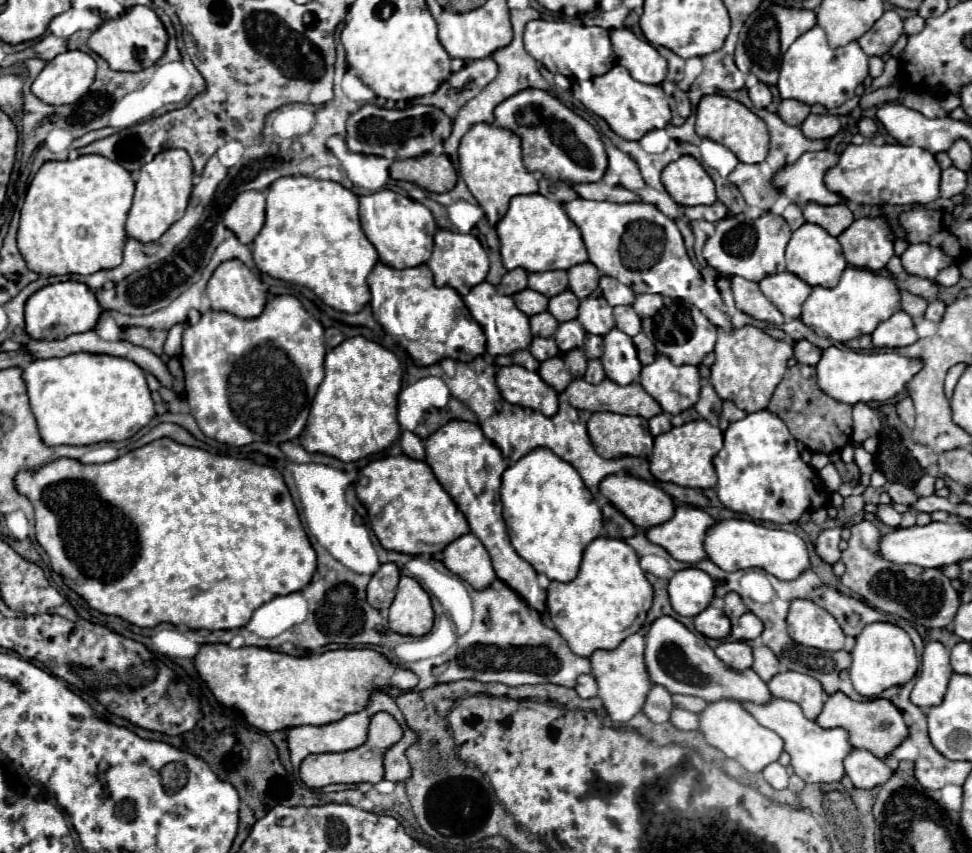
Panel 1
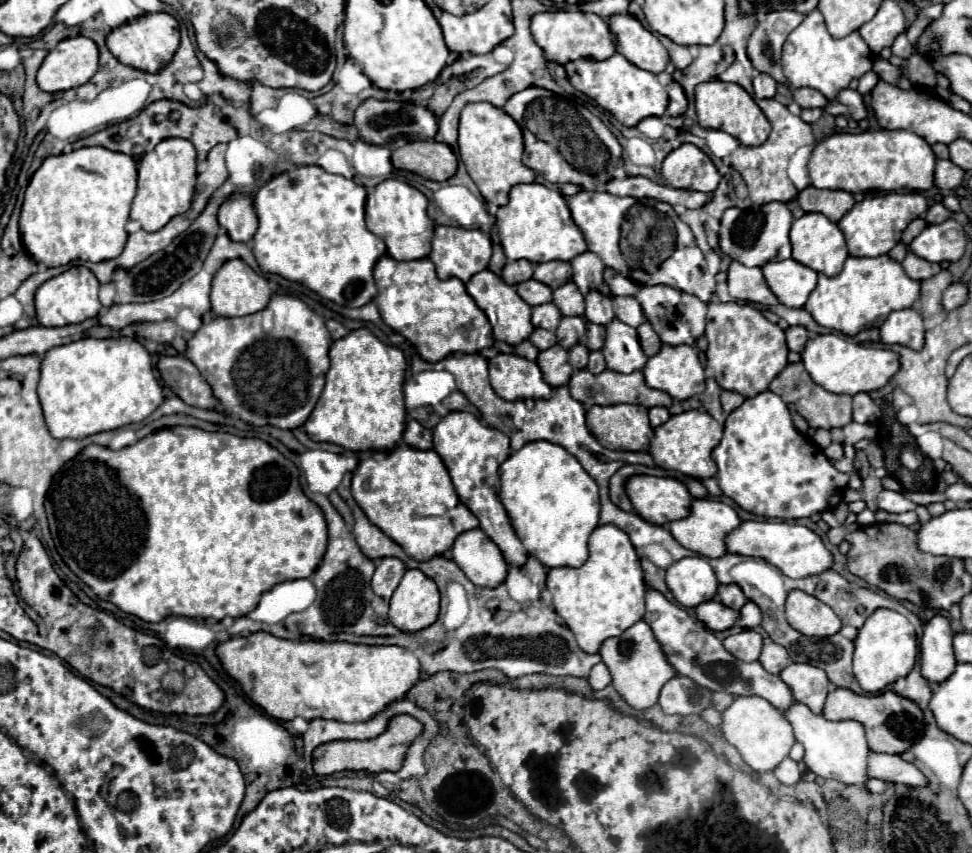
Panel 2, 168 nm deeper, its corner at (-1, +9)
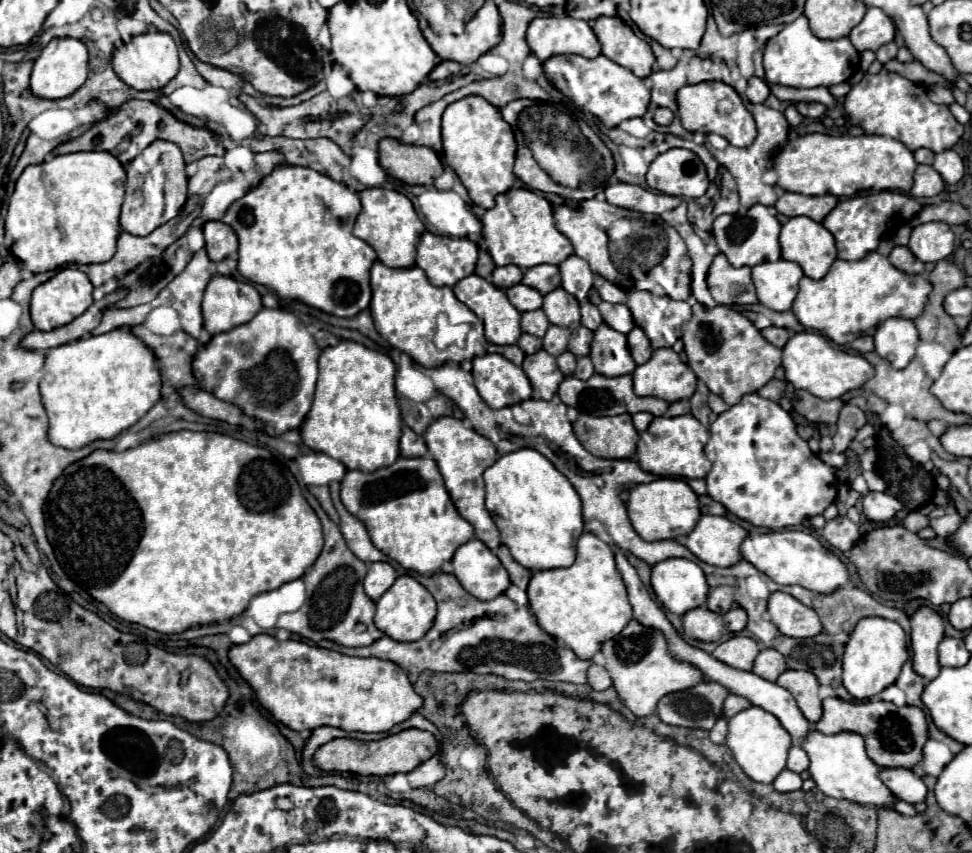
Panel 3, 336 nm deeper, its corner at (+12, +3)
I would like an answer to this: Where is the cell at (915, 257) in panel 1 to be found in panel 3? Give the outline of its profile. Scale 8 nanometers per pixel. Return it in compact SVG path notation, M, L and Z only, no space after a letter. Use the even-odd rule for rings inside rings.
M928 222L912 230L908 248L922 262L940 262L954 252L954 234L946 222Z

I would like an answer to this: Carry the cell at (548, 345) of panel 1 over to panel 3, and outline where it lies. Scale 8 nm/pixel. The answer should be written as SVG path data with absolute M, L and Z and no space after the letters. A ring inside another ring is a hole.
M522 334L518 340L518 346L524 350L524 354L534 354L542 348L542 340L532 334Z

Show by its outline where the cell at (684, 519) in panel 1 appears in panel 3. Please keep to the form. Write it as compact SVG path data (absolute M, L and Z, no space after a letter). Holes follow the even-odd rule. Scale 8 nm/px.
M702 514L700 520L696 522L694 530L692 530L690 534L686 534L686 548L688 548L696 558L700 558L700 560L706 562L706 564L712 564L712 566L732 566L732 564L736 564L738 560L742 560L742 558L740 558L740 544L742 544L742 540L744 540L746 534L748 534L748 532L746 532L740 524L728 520L726 516Z

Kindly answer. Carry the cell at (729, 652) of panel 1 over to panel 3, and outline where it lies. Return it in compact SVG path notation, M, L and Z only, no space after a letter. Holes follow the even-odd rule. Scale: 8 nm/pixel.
M732 636L730 640L716 646L712 656L732 668L752 670L754 658L758 656L760 646L748 636Z

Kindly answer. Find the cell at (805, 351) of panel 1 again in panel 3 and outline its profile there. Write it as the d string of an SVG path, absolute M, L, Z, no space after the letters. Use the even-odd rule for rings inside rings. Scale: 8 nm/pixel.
M770 326L770 328L762 330L762 336L764 336L770 344L774 344L776 348L782 348L782 346L784 346L784 342L788 342L788 338L790 338L792 334L790 334L788 330L784 330L784 328Z

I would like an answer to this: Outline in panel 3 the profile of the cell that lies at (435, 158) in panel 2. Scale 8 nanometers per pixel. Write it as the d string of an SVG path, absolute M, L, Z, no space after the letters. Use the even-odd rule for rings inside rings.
M394 138L380 140L380 166L388 176L406 184L432 186L434 178L444 172L438 154L426 146L402 144Z

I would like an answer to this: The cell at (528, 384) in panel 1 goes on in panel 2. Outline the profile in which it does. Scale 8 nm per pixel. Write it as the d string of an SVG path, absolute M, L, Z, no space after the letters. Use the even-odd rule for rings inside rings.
M497 354L489 360L489 380L503 400L549 398L553 388L543 380L539 366L517 354Z

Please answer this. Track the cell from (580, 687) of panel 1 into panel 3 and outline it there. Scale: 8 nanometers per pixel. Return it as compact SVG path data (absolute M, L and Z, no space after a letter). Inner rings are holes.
M592 664L588 668L588 684L594 688L594 690L606 690L612 686L612 680L608 676L608 672L602 668L602 666L596 666Z

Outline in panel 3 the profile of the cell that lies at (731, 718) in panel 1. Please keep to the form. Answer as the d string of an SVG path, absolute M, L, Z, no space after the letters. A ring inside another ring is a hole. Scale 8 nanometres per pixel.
M750 706L728 720L726 746L732 750L740 768L754 782L770 784L786 768L786 754L788 754L788 748L792 746L792 740L776 716L772 716L770 712L758 706Z

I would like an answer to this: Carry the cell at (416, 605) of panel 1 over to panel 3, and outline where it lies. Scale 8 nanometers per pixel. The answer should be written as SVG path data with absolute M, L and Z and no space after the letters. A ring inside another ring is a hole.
M404 574L396 578L396 582L376 602L374 624L392 640L412 642L412 640L420 640L430 630L434 616L436 616L436 600L432 598L432 594L416 578Z

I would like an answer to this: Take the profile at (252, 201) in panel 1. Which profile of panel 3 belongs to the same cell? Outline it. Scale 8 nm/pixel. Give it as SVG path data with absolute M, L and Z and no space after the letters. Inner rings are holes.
M214 220L206 222L202 230L206 238L206 252L212 260L224 260L238 250L238 238L228 224Z

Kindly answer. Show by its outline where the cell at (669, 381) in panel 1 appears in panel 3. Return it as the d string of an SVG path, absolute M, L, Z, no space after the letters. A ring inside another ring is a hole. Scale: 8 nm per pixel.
M672 348L654 350L646 364L636 366L632 380L638 396L654 396L666 400L668 404L690 398L696 390L694 372Z

